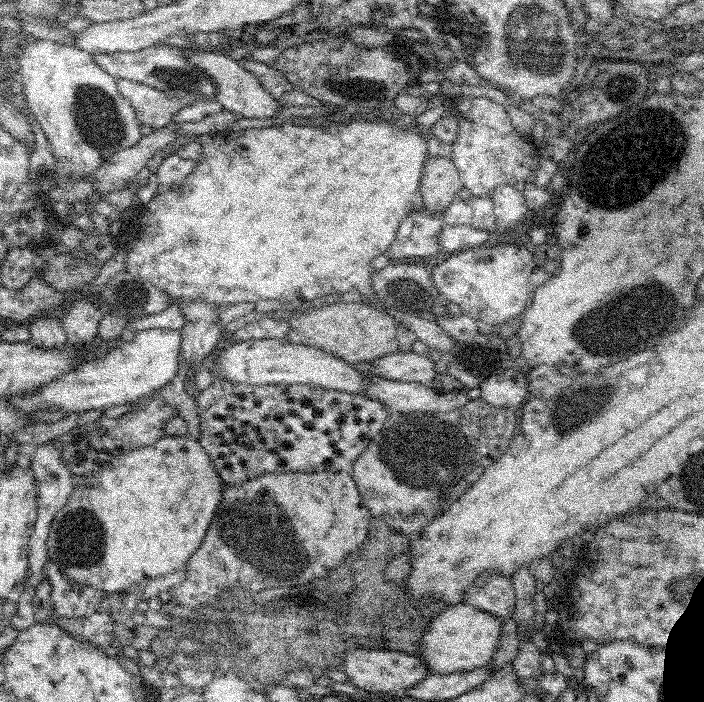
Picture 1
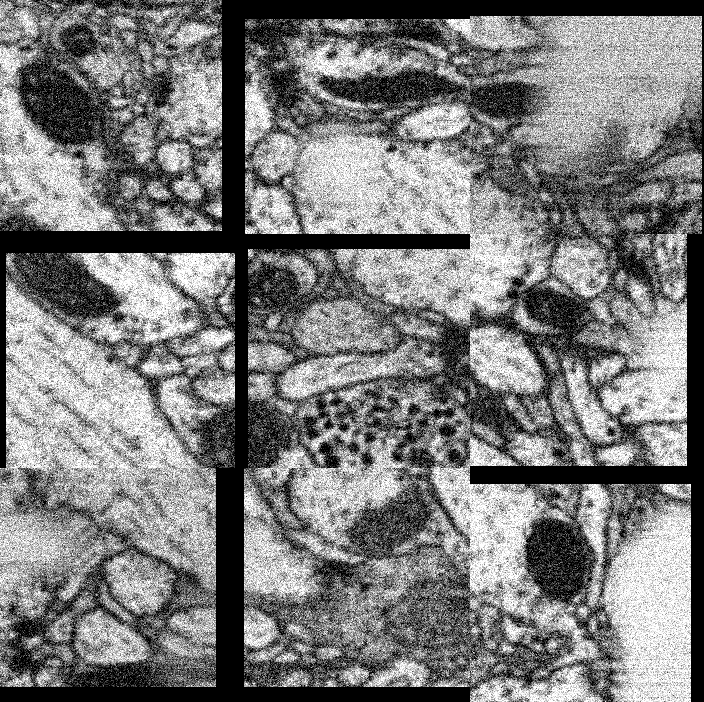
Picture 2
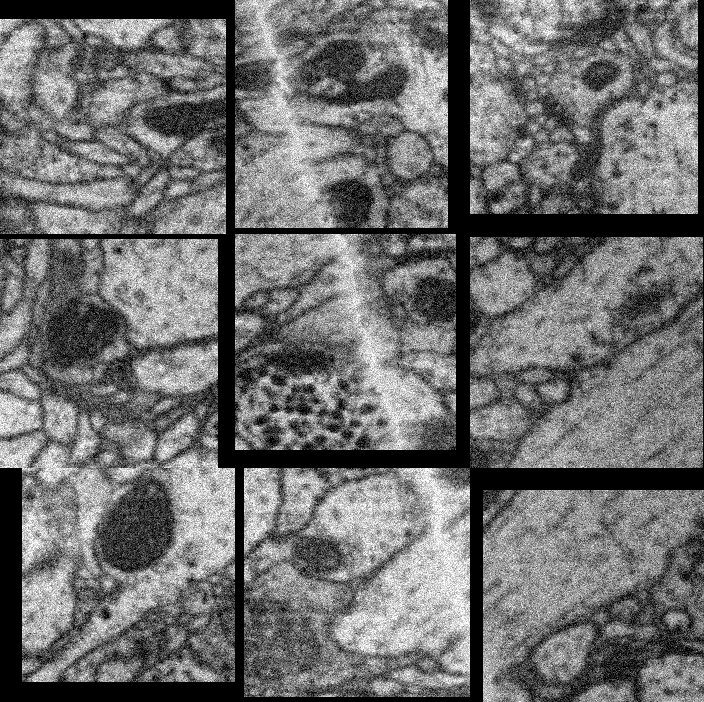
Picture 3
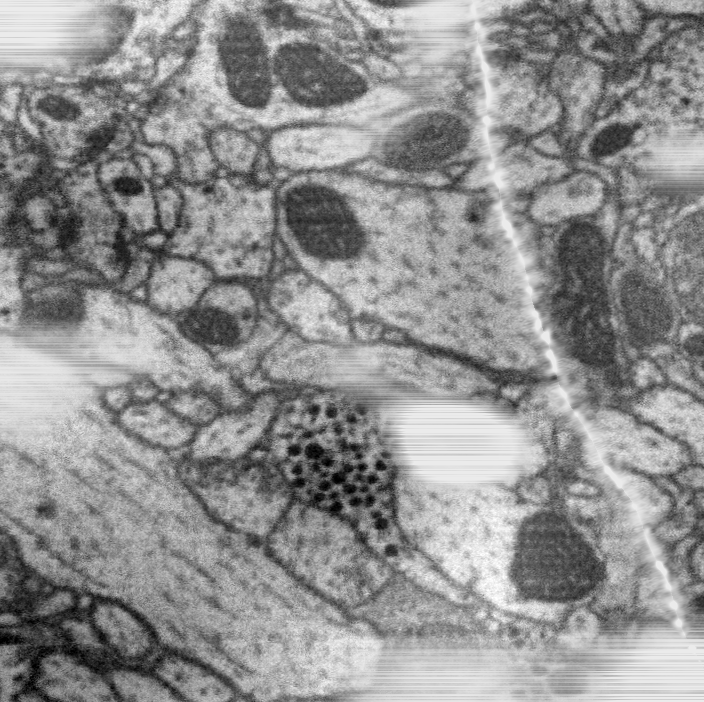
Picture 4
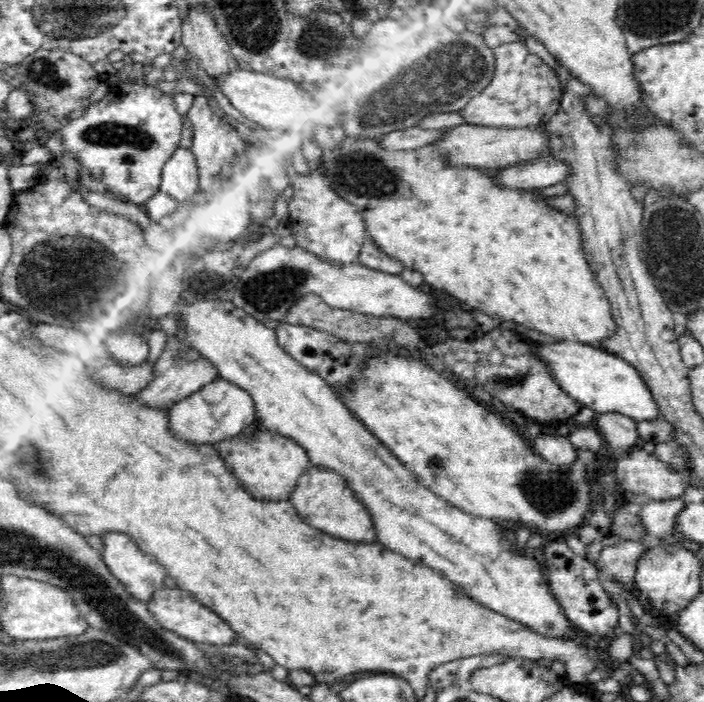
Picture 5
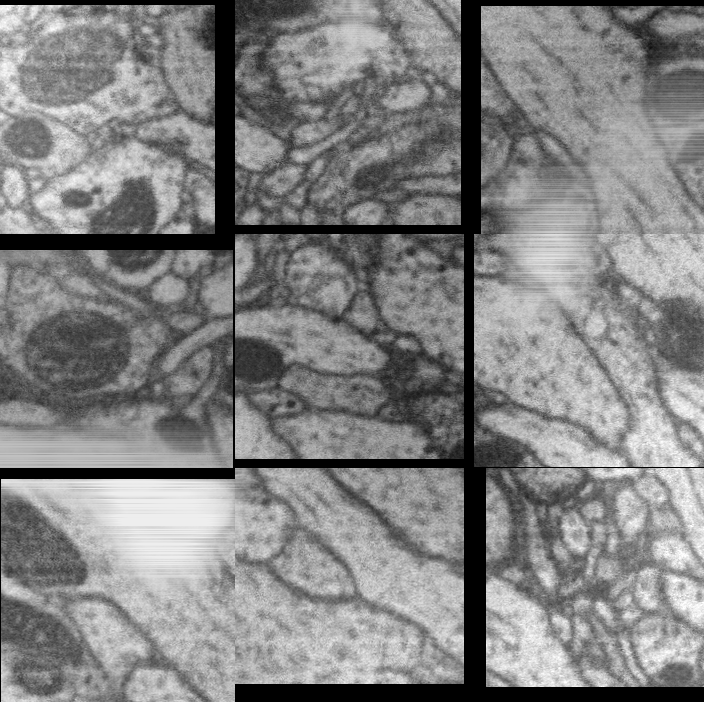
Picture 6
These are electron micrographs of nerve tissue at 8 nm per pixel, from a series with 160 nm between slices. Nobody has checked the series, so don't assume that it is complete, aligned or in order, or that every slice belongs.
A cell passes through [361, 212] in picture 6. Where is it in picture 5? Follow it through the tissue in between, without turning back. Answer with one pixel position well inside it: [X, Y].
[413, 138]

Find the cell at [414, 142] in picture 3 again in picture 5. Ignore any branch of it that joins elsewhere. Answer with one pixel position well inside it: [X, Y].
[206, 46]

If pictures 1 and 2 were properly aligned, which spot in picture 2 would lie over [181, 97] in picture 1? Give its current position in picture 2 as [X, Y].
[527, 114]

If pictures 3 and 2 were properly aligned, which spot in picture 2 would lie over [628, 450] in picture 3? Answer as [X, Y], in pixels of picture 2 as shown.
[67, 426]

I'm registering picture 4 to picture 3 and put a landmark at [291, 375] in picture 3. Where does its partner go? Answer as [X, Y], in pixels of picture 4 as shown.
[370, 410]

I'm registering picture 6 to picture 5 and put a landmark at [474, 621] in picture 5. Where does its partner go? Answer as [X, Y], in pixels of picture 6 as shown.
[459, 676]

